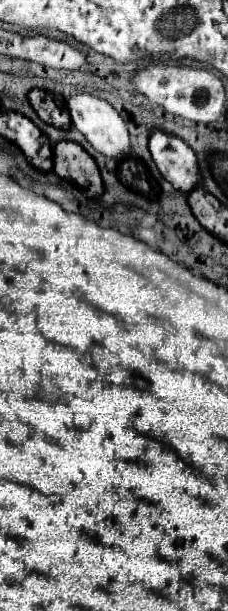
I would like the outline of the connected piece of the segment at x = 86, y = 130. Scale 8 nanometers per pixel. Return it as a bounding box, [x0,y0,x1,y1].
[68,93,130,157]

